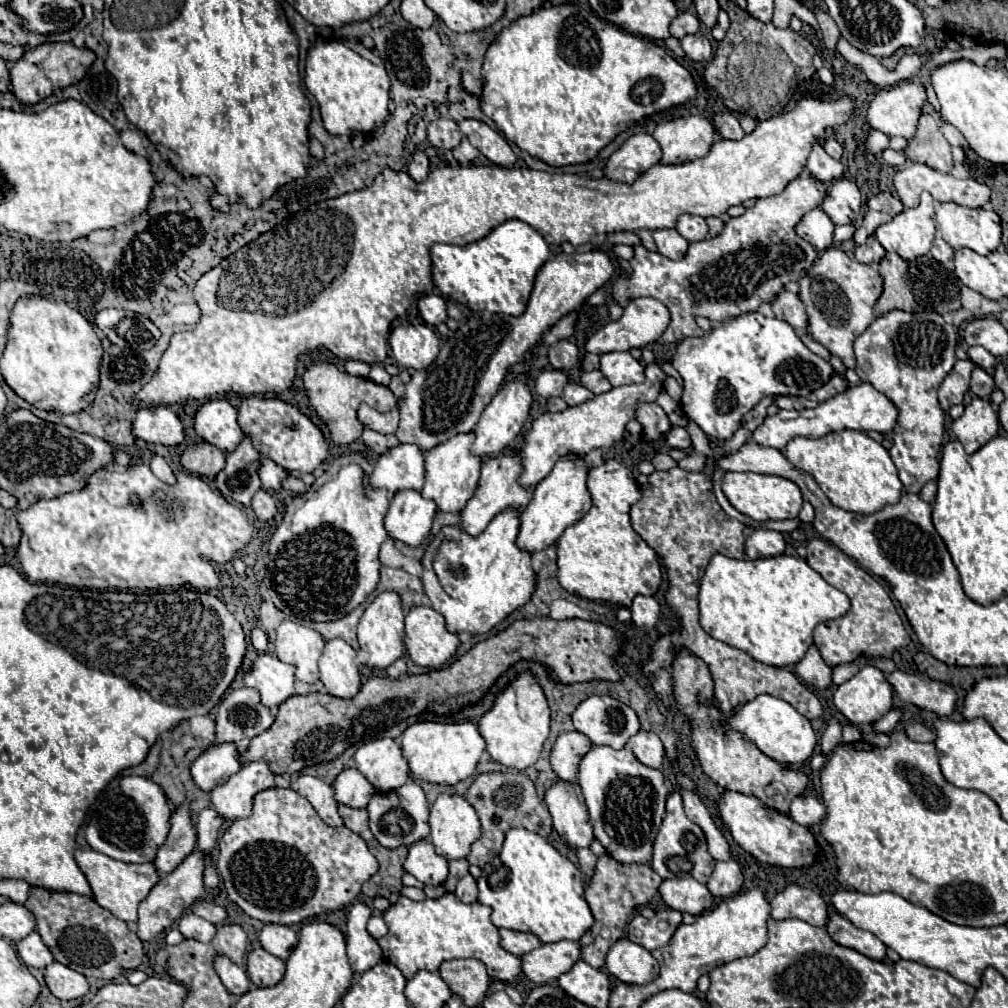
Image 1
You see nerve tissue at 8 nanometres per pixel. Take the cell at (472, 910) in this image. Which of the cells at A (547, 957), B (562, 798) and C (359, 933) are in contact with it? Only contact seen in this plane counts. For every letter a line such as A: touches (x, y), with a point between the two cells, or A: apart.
A: touches (521, 964)
B: apart
C: touches (381, 950)

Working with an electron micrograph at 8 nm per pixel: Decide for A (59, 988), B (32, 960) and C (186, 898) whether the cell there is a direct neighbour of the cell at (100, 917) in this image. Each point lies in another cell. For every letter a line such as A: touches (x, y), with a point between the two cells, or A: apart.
A: touches (71, 969)
B: touches (45, 944)
C: touches (139, 937)

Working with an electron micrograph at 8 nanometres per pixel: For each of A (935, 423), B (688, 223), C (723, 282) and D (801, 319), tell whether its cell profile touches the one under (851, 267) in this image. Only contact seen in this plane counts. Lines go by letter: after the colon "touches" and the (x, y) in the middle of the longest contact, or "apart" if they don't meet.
A: touches (855, 340)
B: apart
C: touches (807, 270)
D: touches (805, 310)

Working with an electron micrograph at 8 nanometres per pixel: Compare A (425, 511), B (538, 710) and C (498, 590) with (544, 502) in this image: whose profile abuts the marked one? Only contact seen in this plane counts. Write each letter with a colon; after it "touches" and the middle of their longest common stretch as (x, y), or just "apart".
A: apart
B: apart
C: touches (517, 536)

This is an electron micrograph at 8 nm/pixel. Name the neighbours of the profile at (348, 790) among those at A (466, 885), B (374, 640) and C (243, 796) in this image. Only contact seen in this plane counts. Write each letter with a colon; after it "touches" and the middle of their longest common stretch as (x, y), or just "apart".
A: apart
B: apart
C: apart

